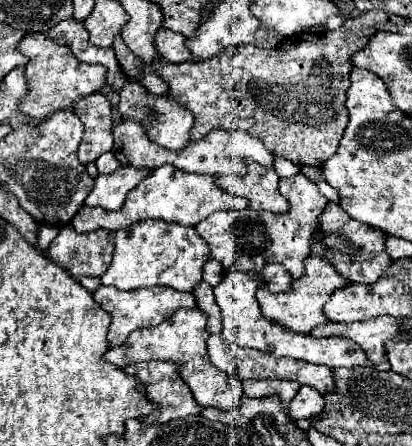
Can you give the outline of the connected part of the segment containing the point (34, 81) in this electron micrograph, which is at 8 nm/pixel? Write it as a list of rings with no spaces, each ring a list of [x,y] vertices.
[[[27,34],[19,50],[29,56],[29,64],[25,66],[25,76],[29,84],[27,96],[23,96],[23,104],[19,106],[19,112],[35,118],[45,120],[47,116],[69,108],[75,100],[89,96],[93,92],[99,92],[107,84],[107,68],[99,64],[87,64],[73,56],[71,48],[61,46],[53,42],[49,36],[43,34]]]

